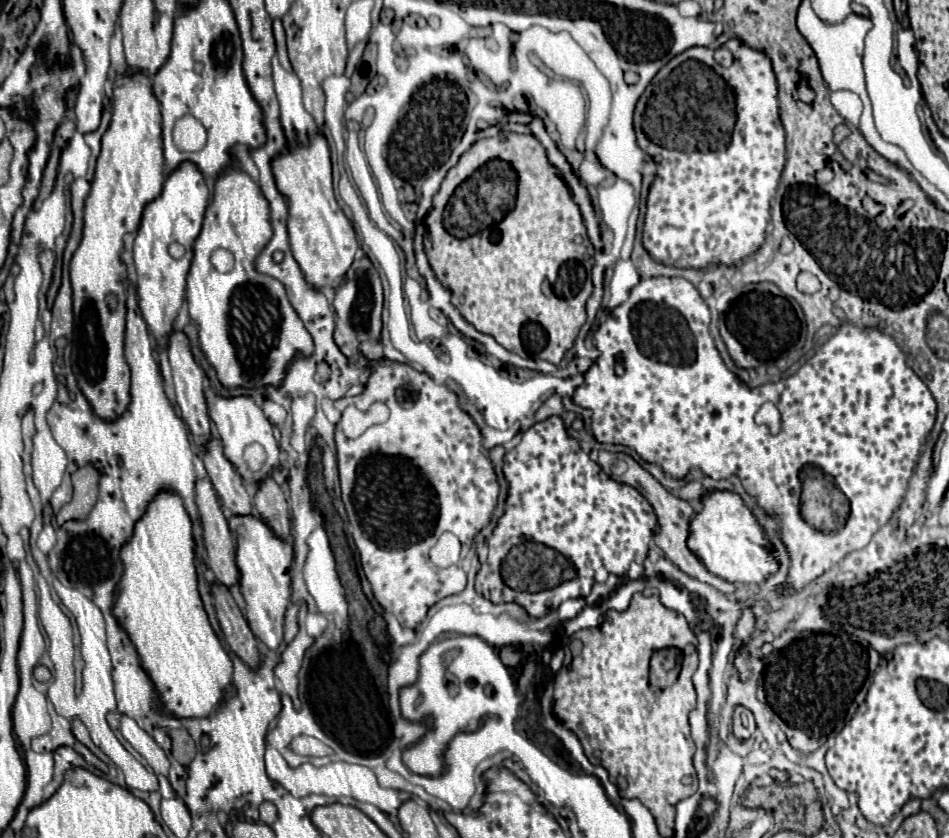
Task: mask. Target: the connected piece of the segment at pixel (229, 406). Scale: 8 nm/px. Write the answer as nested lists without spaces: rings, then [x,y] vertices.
[[[210,386],[208,392],[206,392],[206,402],[208,402],[208,414],[212,418],[212,422],[216,424],[218,428],[218,434],[220,434],[220,440],[224,444],[224,454],[228,456],[228,460],[232,464],[236,464],[236,468],[244,466],[242,462],[242,454],[244,454],[244,448],[246,444],[262,444],[264,450],[266,450],[266,464],[264,464],[264,470],[260,470],[260,474],[254,474],[254,476],[266,476],[272,472],[272,466],[278,466],[278,454],[280,454],[280,448],[278,448],[278,442],[274,440],[272,436],[272,424],[268,422],[268,418],[264,416],[262,408],[254,402],[254,398],[250,396],[232,396],[232,398],[226,398],[226,396],[218,396],[214,392],[214,388]]]

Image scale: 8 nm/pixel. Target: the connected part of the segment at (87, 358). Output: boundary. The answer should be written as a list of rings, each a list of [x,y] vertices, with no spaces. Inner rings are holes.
[[[124,68],[122,74],[116,74],[114,94],[112,94],[112,120],[108,130],[102,136],[102,152],[96,164],[96,176],[92,182],[90,196],[86,200],[84,214],[84,236],[78,250],[70,262],[70,280],[74,292],[74,350],[72,350],[72,370],[80,384],[84,396],[88,396],[94,412],[100,418],[114,420],[120,416],[130,404],[130,368],[124,360],[124,318],[126,318],[126,264],[122,262],[124,242],[122,236],[126,232],[138,230],[144,204],[152,202],[164,184],[164,148],[162,148],[162,114],[160,102],[156,100],[150,84],[150,76],[146,72],[132,72]],[[106,296],[116,296],[118,304],[114,312],[106,306]]]

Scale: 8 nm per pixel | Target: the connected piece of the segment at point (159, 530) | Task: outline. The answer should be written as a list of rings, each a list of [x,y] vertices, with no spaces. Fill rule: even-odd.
[[[160,492],[150,502],[146,514],[136,522],[134,536],[124,544],[120,556],[124,562],[124,574],[118,584],[114,616],[134,642],[144,670],[160,692],[164,710],[172,712],[174,716],[210,716],[212,708],[220,704],[220,696],[224,696],[228,680],[232,680],[232,660],[216,638],[198,594],[192,522],[180,496]]]

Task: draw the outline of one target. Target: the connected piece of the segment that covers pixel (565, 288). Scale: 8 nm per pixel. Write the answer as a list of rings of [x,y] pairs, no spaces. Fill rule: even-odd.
[[[500,130],[494,138],[482,138],[460,156],[458,164],[448,172],[440,190],[456,190],[476,168],[492,158],[506,160],[518,172],[518,198],[514,210],[496,226],[498,234],[492,238],[492,230],[482,230],[470,238],[458,240],[450,236],[440,218],[440,210],[432,208],[426,216],[428,238],[424,242],[428,260],[436,278],[452,292],[452,304],[458,312],[480,332],[496,338],[504,348],[520,354],[522,358],[548,360],[558,364],[566,350],[572,348],[580,326],[586,322],[586,300],[592,294],[590,270],[594,262],[594,248],[588,240],[586,226],[578,204],[572,198],[570,188],[558,176],[556,168],[548,162],[546,150],[532,134],[514,134]]]

